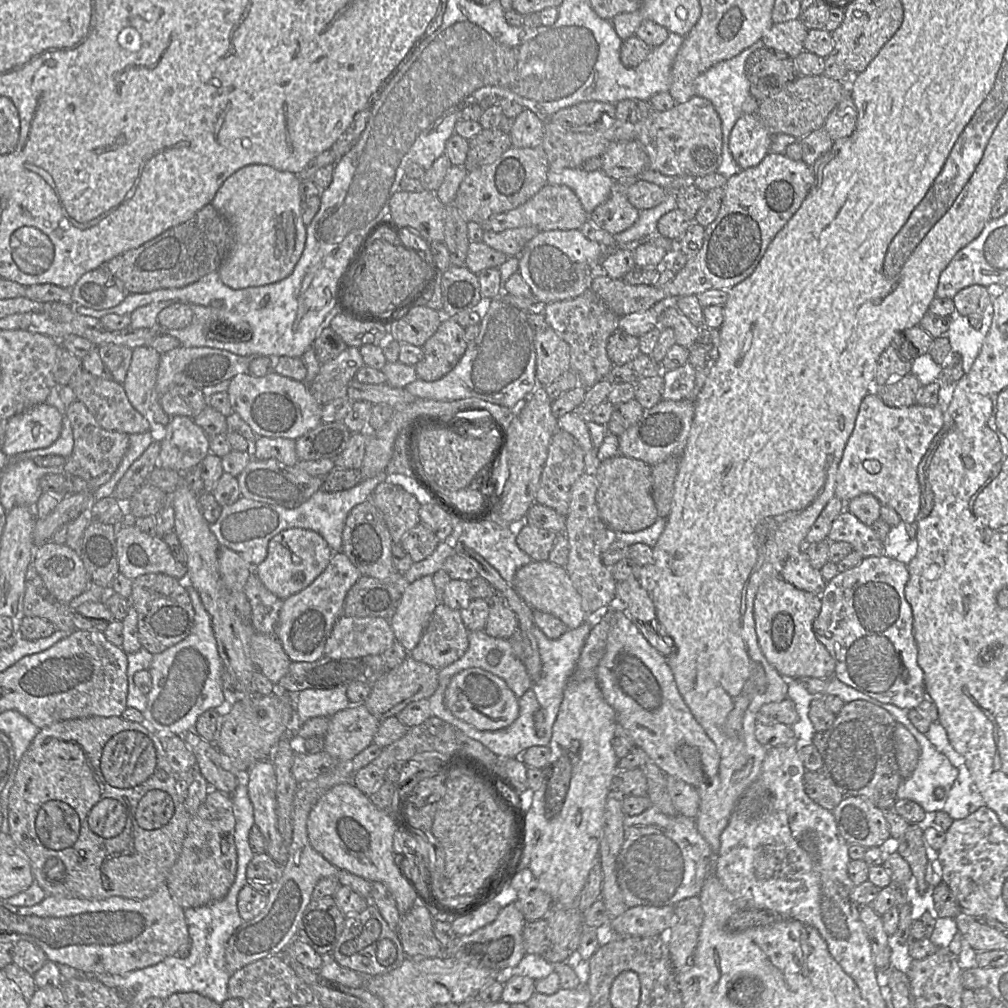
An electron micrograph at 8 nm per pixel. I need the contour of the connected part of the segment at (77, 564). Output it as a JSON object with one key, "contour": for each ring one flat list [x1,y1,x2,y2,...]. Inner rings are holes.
{"contour":[[43,543,35,548,32,563,50,594,65,604,83,593,91,581,80,556,66,544]]}

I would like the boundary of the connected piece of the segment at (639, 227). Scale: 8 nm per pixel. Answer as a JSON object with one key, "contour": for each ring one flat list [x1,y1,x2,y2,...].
{"contour":[[676,191,670,192,667,198,659,205,650,209,639,210,638,219,630,228,613,235,617,245,633,244,650,235,658,234,658,220,666,213,675,209,677,209]]}

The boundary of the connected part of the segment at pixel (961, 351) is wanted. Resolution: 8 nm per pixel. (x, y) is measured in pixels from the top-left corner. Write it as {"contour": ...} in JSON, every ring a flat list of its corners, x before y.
{"contour":[[956,310,949,317,951,322,946,337,952,351,962,357,963,371,966,374,978,356,986,335,970,324,968,316,960,315]]}

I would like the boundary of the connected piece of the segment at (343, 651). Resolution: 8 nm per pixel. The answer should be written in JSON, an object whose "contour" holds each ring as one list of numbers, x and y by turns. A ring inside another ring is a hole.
{"contour":[[342,615,328,637,324,655,331,658,381,656,396,641,388,620]]}

